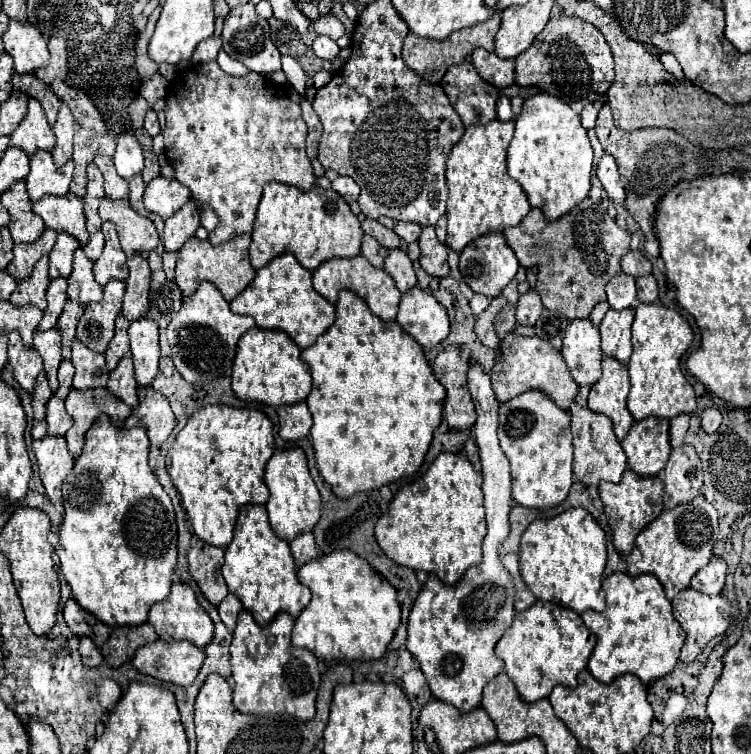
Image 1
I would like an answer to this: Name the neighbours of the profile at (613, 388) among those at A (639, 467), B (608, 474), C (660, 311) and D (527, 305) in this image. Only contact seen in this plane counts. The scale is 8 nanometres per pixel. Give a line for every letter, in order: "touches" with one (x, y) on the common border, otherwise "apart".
A: touches (628, 431)
B: touches (609, 419)
C: touches (628, 393)
D: apart

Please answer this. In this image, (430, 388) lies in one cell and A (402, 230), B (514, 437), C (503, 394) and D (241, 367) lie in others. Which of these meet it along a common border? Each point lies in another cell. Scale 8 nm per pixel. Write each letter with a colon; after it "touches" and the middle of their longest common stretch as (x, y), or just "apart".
A: apart
B: apart
C: apart
D: touches (310, 373)

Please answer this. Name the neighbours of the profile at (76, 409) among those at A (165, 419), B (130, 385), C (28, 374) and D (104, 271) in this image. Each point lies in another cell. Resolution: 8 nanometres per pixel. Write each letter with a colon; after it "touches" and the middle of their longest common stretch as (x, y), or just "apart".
A: touches (128, 417)
B: touches (119, 398)
C: apart
D: apart

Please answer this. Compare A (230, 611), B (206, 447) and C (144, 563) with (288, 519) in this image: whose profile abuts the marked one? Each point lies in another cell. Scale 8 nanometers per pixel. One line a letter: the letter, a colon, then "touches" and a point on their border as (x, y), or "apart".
A: apart
B: touches (264, 475)
C: apart

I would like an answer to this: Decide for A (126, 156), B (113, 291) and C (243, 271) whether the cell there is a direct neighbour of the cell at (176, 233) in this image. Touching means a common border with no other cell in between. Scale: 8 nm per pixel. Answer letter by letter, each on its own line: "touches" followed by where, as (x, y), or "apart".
A: apart
B: apart
C: touches (185, 242)

